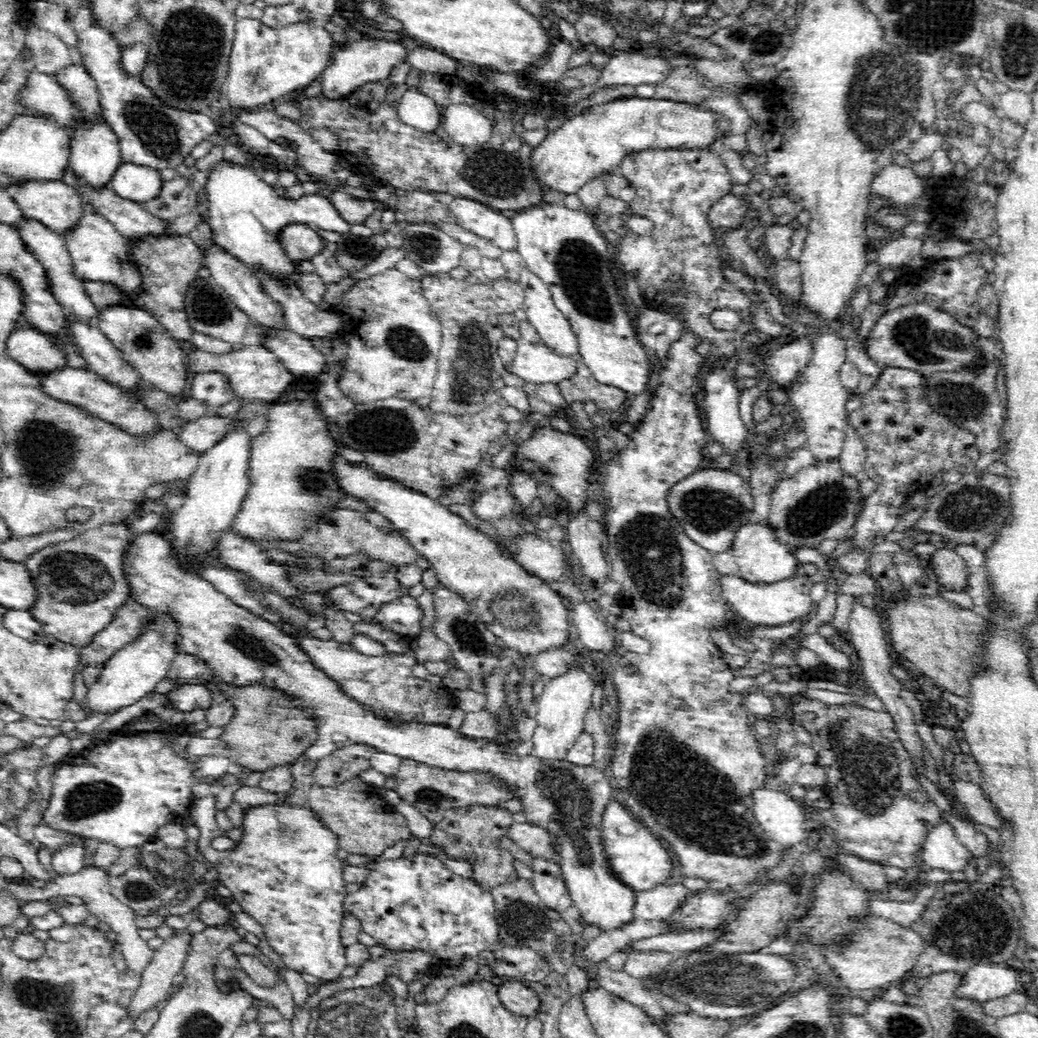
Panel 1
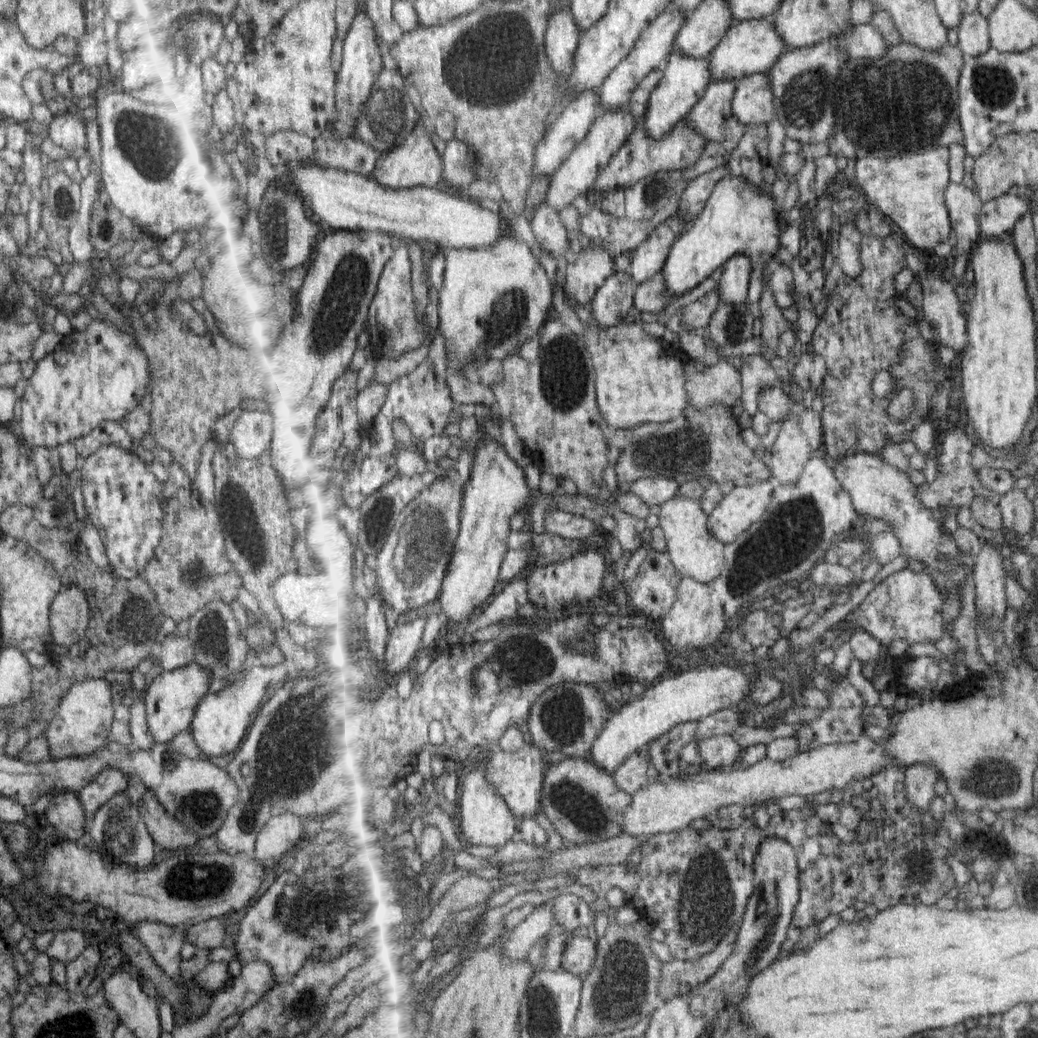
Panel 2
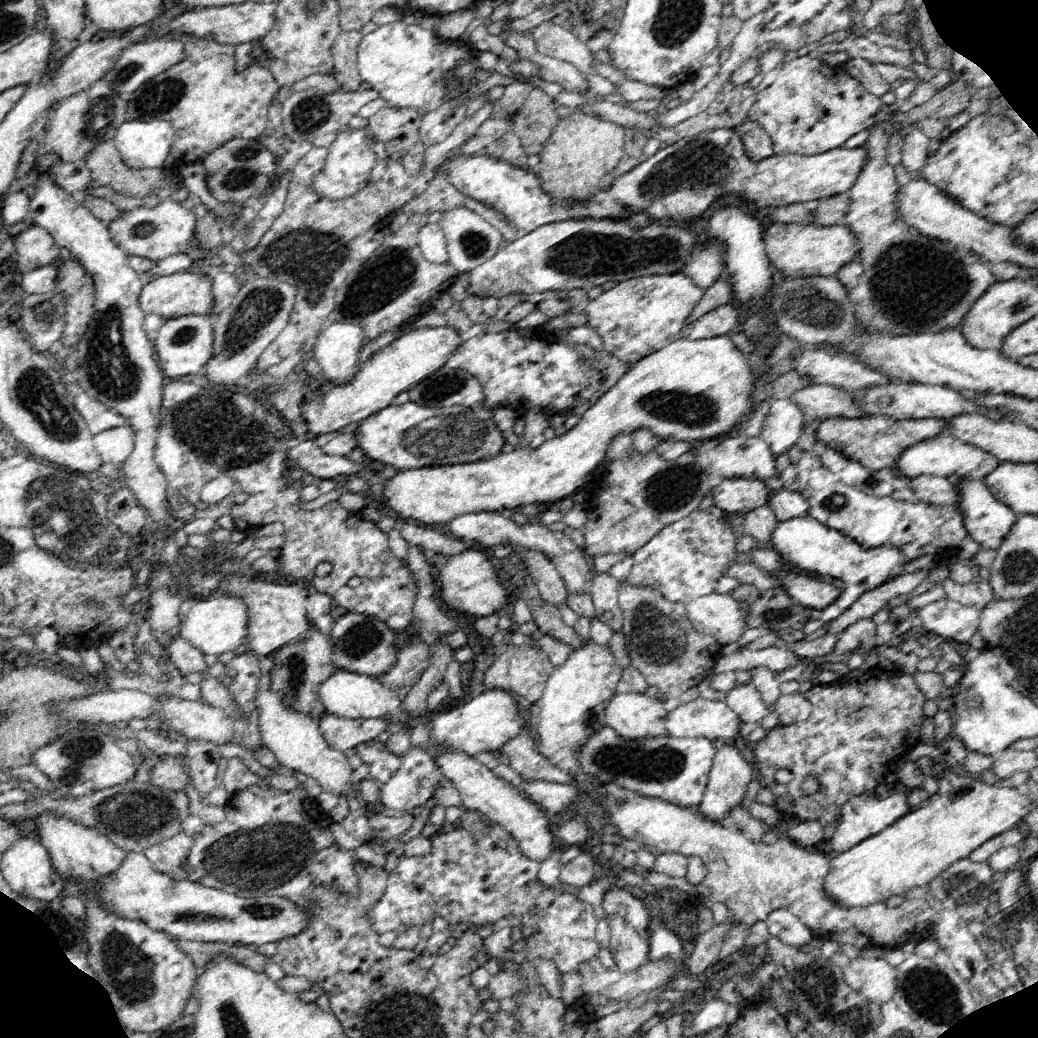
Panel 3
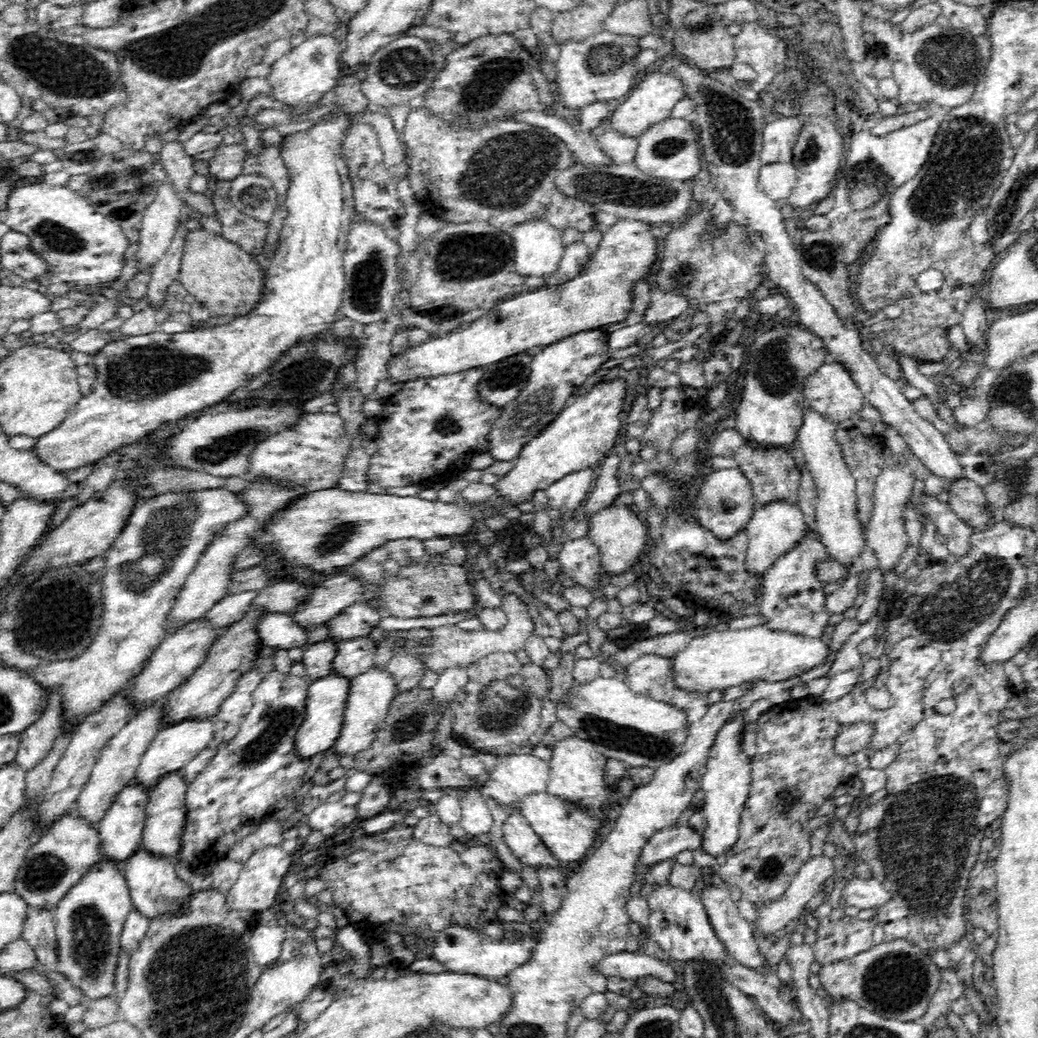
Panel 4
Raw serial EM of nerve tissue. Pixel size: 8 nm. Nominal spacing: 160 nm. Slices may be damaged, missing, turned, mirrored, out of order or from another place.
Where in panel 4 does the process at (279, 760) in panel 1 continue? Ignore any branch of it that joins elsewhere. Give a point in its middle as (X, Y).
(222, 277)

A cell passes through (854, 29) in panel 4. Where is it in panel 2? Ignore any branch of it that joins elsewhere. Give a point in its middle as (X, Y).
(208, 934)

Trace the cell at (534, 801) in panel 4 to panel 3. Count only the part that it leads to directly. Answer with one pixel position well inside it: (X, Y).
(675, 769)

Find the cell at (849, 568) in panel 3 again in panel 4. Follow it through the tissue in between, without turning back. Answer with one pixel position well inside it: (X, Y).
(326, 696)

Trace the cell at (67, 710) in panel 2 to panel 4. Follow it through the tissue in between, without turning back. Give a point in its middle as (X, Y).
(596, 70)

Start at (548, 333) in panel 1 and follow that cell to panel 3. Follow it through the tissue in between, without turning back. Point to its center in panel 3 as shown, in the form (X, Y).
(634, 716)

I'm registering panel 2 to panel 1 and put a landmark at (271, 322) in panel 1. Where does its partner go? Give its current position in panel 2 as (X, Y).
(653, 249)

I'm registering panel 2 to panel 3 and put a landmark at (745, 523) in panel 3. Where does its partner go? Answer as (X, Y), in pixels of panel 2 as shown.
(626, 324)

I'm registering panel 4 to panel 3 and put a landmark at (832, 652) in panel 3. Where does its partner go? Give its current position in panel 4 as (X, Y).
(370, 811)

